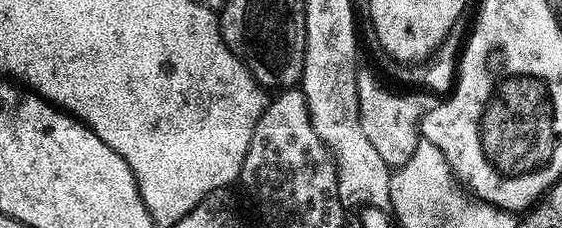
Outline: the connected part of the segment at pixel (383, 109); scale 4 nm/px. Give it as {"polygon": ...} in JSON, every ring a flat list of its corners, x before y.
{"polygon":[[366,67,358,71,358,106,360,107,360,127,364,127,364,135,376,147,380,159,391,167,408,163,416,151,418,142,423,140,422,119,426,115,427,106,422,105,423,94,418,91,402,91,406,93,393,93,385,89]]}

